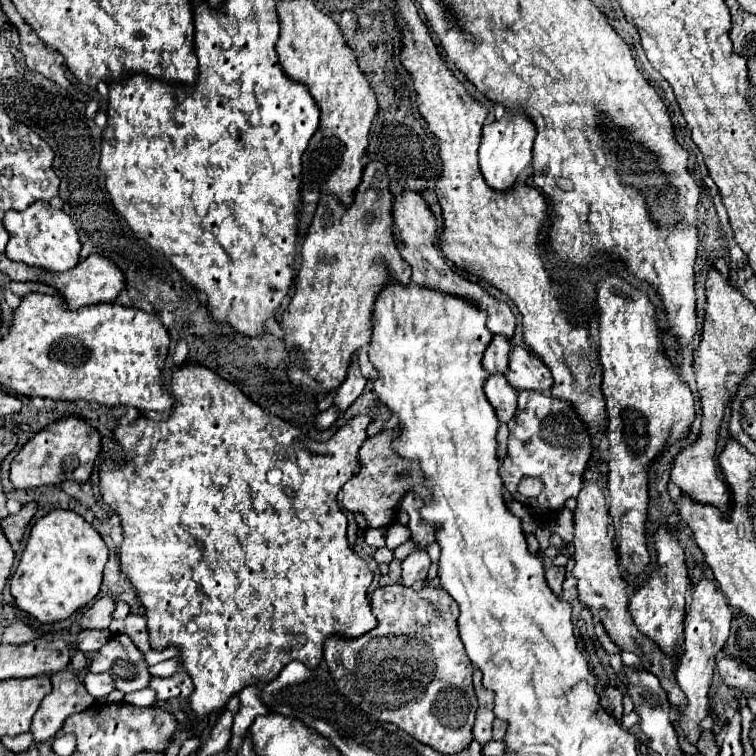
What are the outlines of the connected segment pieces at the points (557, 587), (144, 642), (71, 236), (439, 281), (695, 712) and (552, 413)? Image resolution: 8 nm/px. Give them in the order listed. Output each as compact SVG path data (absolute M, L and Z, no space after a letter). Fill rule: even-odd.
M551 566L551 568L547 568L547 572L545 572L547 584L549 584L549 588L551 588L557 596L561 594L561 584L563 584L563 580L565 580L565 574L567 574L567 570L565 570L563 566Z
M127 616L125 620L113 620L111 626L109 626L109 630L111 630L113 634L117 634L117 632L129 634L131 640L135 642L135 646L137 646L143 654L147 654L149 650L153 650L151 644L149 644L147 620L145 620L143 616Z
M45 200L31 204L23 212L17 212L17 210L5 212L3 226L9 232L9 242L7 242L5 254L13 262L23 262L27 266L45 268L51 272L65 272L79 262L81 242L79 242L75 224L63 210L53 208Z
M405 192L403 196L397 196L393 202L393 218L395 218L395 226L393 226L395 244L397 244L397 250L403 256L403 260L409 262L409 266L413 270L411 280L417 286L469 300L471 304L475 304L487 312L487 328L491 330L491 334L505 334L507 338L511 338L513 330L515 330L515 314L511 312L509 304L493 298L481 284L463 278L455 268L451 268L447 264L447 260L443 258L443 252L441 252L441 244L439 244L437 220L435 220L433 212L429 210L429 206L425 204L425 200L413 192Z
M701 578L697 584L689 584L689 606L687 606L687 616L685 616L685 652L679 658L679 668L677 668L677 682L681 690L685 692L689 704L685 712L677 716L681 728L687 732L687 738L695 744L699 738L699 722L707 716L709 712L709 682L715 670L715 654L723 650L727 636L729 636L729 626L731 626L731 608L725 600L725 596L719 592L719 586L715 580Z
M521 390L517 416L509 420L509 446L499 472L505 480L505 488L509 490L509 494L521 504L531 506L537 514L561 510L565 502L569 498L577 498L581 490L581 474L585 472L587 462L593 454L593 444L587 426L573 412L573 406L565 400L557 400L549 394L541 394L535 390ZM529 476L541 478L545 484L541 496L537 498L527 498L517 492L519 482Z

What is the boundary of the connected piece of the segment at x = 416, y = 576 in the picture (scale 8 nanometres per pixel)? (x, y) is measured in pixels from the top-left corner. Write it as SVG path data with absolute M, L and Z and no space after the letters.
M411 552L403 562L401 562L401 586L413 586L415 582L423 580L429 570L429 554L419 554Z

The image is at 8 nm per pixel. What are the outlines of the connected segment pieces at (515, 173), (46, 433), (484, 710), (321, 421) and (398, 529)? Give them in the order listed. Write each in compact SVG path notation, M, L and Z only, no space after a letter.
M505 112L503 118L487 124L483 128L483 138L479 146L479 166L485 182L499 192L513 190L521 172L529 168L533 162L533 140L535 140L535 126L525 114Z
M65 416L43 430L39 430L11 460L11 482L19 490L29 490L45 484L61 484L65 480L73 482L87 482L93 470L93 462L101 450L101 436L99 432L89 426L79 416Z
M475 670L473 674L473 686L477 692L477 700L479 700L479 710L477 710L477 718L475 718L475 726L473 726L474 740L479 744L487 744L493 740L491 730L493 730L493 692L483 688L481 684L481 672Z
M332 405L325 412L321 412L316 417L316 426L319 430L323 431L330 428L336 419L339 417L339 412L337 408Z
M399 522L391 524L386 532L386 547L394 550L401 544L410 539L411 532L409 528Z

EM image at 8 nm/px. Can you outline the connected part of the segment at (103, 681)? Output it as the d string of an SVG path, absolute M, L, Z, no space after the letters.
M87 672L83 684L85 684L87 692L89 692L95 700L109 696L109 692L115 688L115 686L113 686L113 678L111 678L109 674L93 674L93 672Z

